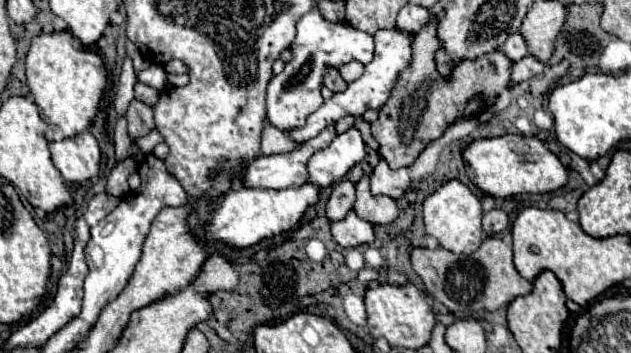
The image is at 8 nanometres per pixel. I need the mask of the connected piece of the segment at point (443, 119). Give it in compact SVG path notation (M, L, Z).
M429 21L413 41L413 61L405 73L401 73L389 101L381 107L379 119L371 123L371 135L379 143L379 157L387 161L391 169L409 167L419 153L443 137L443 133L465 115L465 105L473 97L483 97L485 101L495 99L503 89L509 87L509 73L513 63L501 53L487 53L477 61L461 61L457 69L453 69L453 77L445 81L433 61L433 53L437 51L437 33L435 21Z

